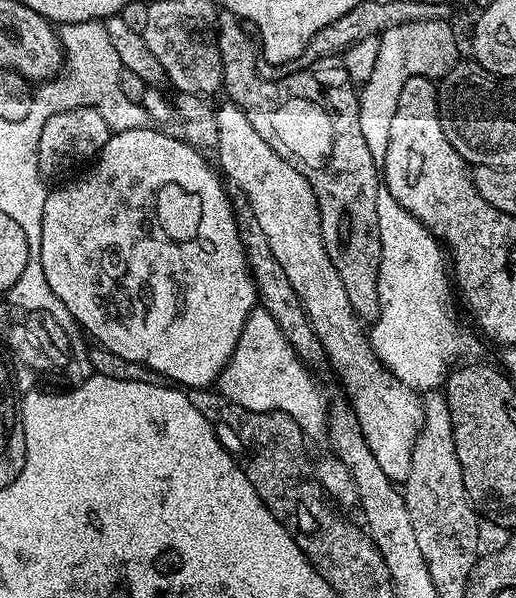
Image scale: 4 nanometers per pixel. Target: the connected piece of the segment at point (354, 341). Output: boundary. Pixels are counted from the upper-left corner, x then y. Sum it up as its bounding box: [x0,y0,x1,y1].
[215,104,467,483]

